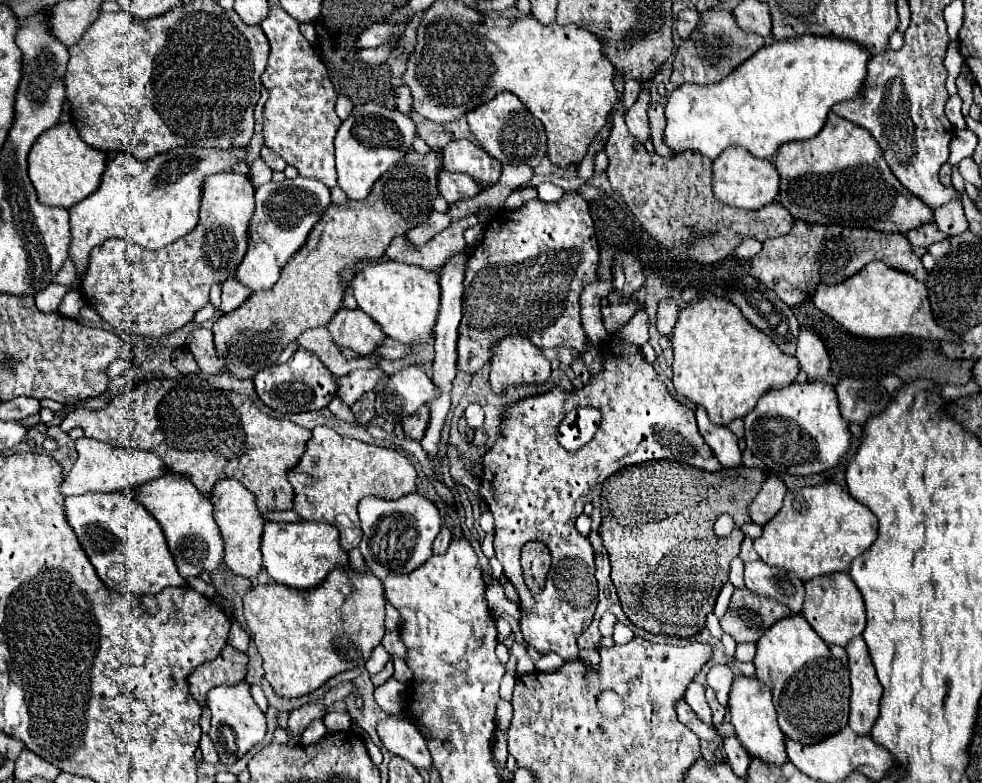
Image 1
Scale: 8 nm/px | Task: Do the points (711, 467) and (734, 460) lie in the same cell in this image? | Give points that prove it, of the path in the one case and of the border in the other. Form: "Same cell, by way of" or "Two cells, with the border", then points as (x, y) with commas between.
Two cells, with the border (695, 411), (698, 431), (702, 435), (703, 440), (709, 445), (709, 448), (714, 452), (716, 459), (722, 464), (723, 468)

